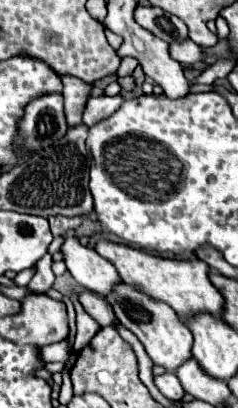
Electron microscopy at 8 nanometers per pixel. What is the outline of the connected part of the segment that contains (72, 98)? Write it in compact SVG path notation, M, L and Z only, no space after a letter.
M62 78L64 84L64 108L66 108L66 120L68 124L82 124L82 112L88 100L88 92L92 86L78 82L76 78Z

